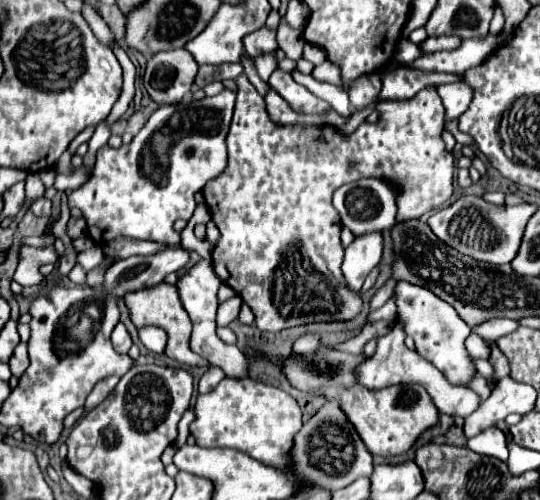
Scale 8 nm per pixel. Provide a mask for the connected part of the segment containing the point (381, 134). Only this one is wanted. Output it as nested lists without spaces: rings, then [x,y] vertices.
[[[241,74],[237,78],[237,88],[239,88],[239,94],[237,94],[237,104],[235,104],[235,114],[233,114],[233,124],[231,124],[231,130],[229,130],[229,136],[227,136],[227,152],[229,152],[229,160],[227,160],[227,166],[225,170],[215,176],[213,180],[209,180],[203,188],[203,198],[205,198],[205,204],[211,212],[211,220],[217,224],[221,236],[219,236],[219,242],[215,244],[213,248],[213,268],[215,268],[215,274],[221,278],[223,284],[231,286],[253,310],[255,314],[255,324],[259,330],[267,330],[267,332],[279,332],[279,330],[285,330],[285,328],[291,328],[291,326],[299,326],[299,324],[307,324],[307,322],[319,322],[319,320],[351,320],[359,314],[361,310],[361,298],[357,292],[351,292],[343,280],[343,274],[341,274],[341,262],[343,262],[343,246],[341,246],[341,240],[339,240],[339,234],[341,234],[341,218],[339,218],[339,212],[333,208],[331,204],[331,196],[333,192],[347,184],[347,182],[353,182],[353,180],[359,180],[359,178],[381,178],[381,180],[387,180],[395,186],[397,190],[397,215],[396,221],[403,222],[403,220],[409,220],[409,218],[421,218],[423,214],[439,208],[445,200],[451,198],[453,194],[453,174],[455,174],[455,166],[453,166],[453,154],[445,150],[445,144],[441,142],[441,130],[443,130],[443,122],[445,122],[445,108],[441,104],[441,98],[437,94],[435,88],[423,88],[413,100],[399,100],[399,102],[381,102],[377,106],[377,110],[381,112],[381,118],[377,124],[369,124],[369,122],[361,122],[359,128],[351,134],[343,134],[339,128],[331,126],[331,124],[273,124],[273,120],[269,118],[267,110],[265,110],[265,102],[263,102],[263,96],[257,92],[257,88],[249,82],[249,78],[245,74]]]

